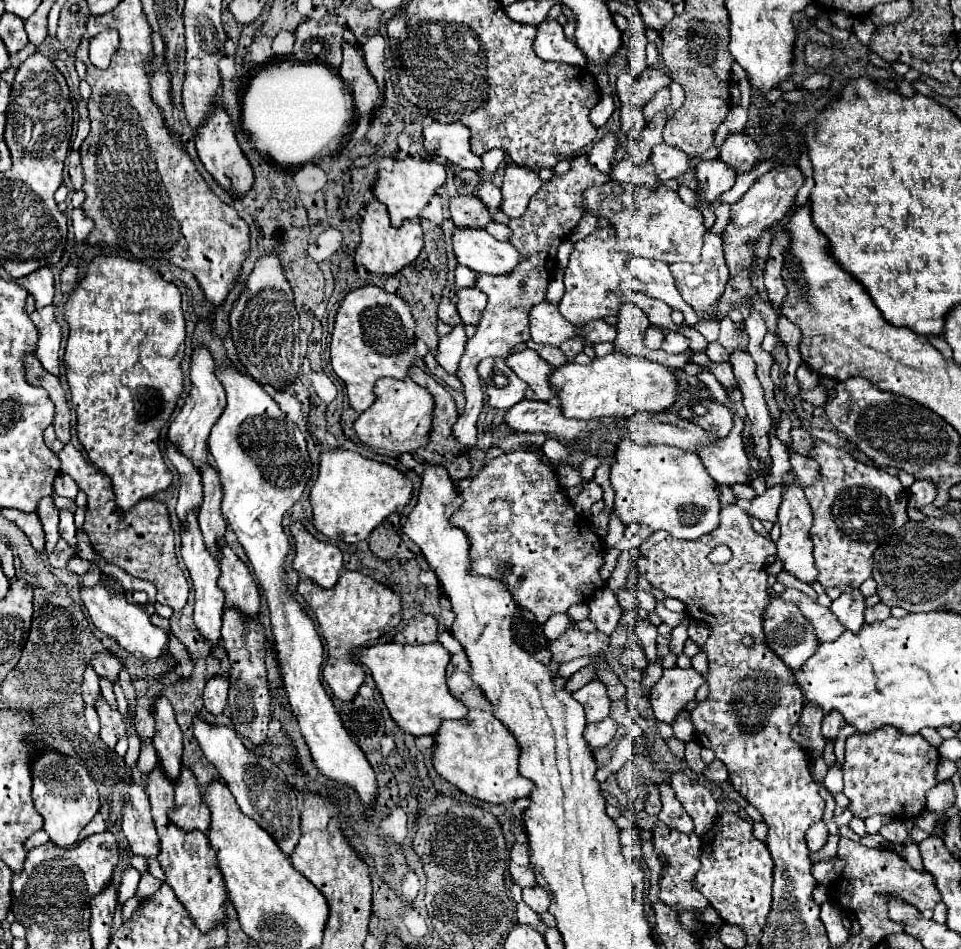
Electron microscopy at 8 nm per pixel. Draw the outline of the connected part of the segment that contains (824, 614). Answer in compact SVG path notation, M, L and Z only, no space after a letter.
M786 589L782 595L778 595L782 601L792 601L796 603L802 613L806 617L810 617L814 629L816 629L816 635L818 635L818 641L820 643L826 643L826 641L834 641L838 635L844 633L842 629L842 623L834 617L834 613L830 613L830 607L822 607L818 605L816 601L812 601L808 595L804 595L802 591L798 589Z

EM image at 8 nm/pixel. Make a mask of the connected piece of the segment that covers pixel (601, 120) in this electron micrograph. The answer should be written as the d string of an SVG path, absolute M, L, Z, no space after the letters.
M602 95L600 101L590 111L590 120L598 128L608 121L614 112L615 105L610 95Z

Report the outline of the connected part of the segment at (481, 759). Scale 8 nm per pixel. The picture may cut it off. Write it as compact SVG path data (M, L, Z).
M464 653L452 655L446 669L450 693L468 707L468 715L460 721L444 721L438 729L434 767L436 771L464 791L486 803L514 803L520 797L528 797L534 783L518 773L518 741L514 735L494 717L494 709L482 689L478 689L470 677L470 663Z

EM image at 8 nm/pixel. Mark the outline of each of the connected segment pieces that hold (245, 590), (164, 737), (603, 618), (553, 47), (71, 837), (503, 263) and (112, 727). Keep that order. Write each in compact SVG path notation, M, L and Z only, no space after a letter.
M218 539L218 547L222 571L218 577L218 587L224 591L224 603L228 607L238 607L246 617L256 617L260 609L260 595L254 575L224 539Z
M160 695L158 701L154 701L154 713L156 713L156 729L154 729L154 747L160 759L162 771L166 771L166 777L174 783L178 781L178 773L182 767L182 731L174 719L174 711L170 701Z
M608 587L598 589L598 593L590 597L588 607L590 607L588 619L598 627L598 631L610 635L622 617L622 609L618 605L616 595Z
M544 21L538 25L534 51L546 61L562 61L580 67L584 67L586 61L576 43L564 35L564 29L558 21Z
M54 749L42 753L42 757L36 757L32 765L32 775L32 799L38 813L44 817L44 831L58 847L72 845L78 839L80 831L88 825L88 821L92 821L92 817L100 811L100 799L92 777L88 775L86 767L82 767L76 759L62 755Z
M458 229L452 237L454 253L460 265L478 273L506 275L518 265L518 251L510 243L494 239L484 229Z
M98 697L98 705L96 705L96 713L100 717L100 739L108 745L114 747L122 737L126 737L126 725L122 721L122 713L112 711L108 703L104 703L104 697Z

